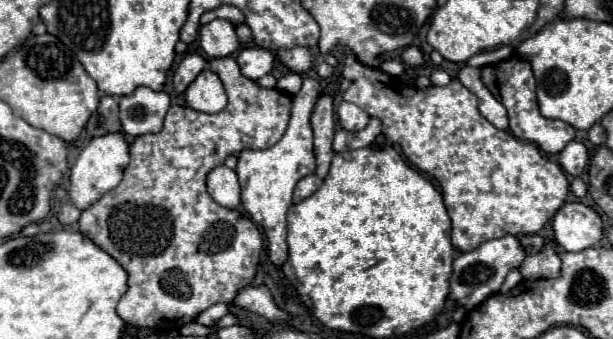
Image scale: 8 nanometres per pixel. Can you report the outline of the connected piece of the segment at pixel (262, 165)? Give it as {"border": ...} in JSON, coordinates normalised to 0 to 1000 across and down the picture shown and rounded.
{"border":[[[496,230],[486,277],[476,283],[476,330],[473,360],[463,401],[434,442],[395,442],[388,454],[385,513],[395,549],[395,608],[405,637],[434,684],[440,767],[447,779],[467,773],[467,625],[476,608],[476,560],[489,525],[509,513],[515,501],[509,389],[506,389],[506,330],[529,271],[519,236]]]}

